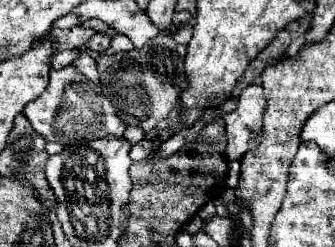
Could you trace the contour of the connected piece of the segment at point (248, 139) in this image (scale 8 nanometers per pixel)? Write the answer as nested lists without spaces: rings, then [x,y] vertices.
[[[259,84],[247,86],[239,98],[237,108],[223,116],[225,134],[227,134],[227,160],[241,160],[241,156],[257,148],[261,120],[263,120],[263,90]]]

